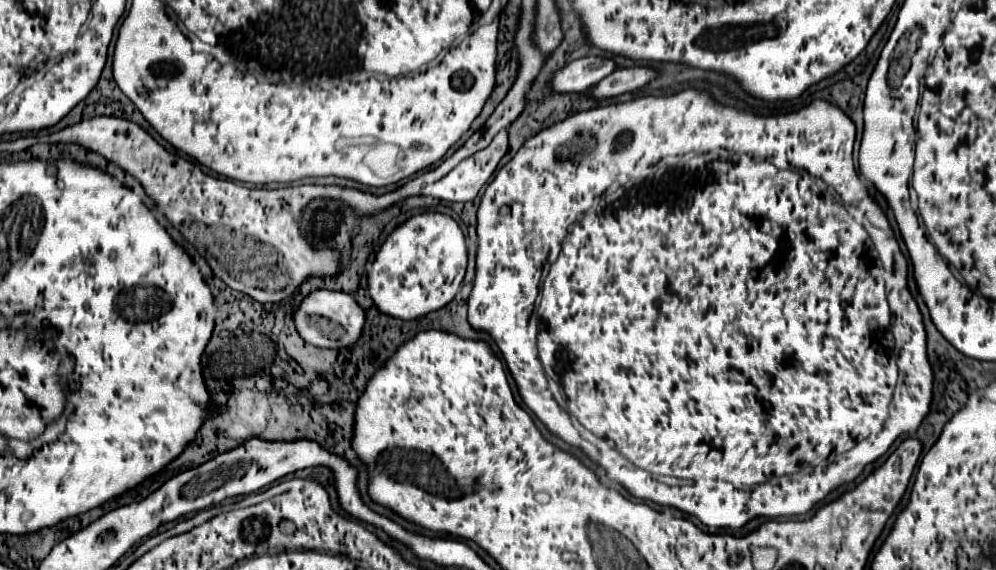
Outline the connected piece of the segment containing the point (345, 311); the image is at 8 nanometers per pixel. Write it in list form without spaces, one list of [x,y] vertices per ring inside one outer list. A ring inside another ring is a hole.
[[[313,289],[303,297],[299,307],[293,313],[293,323],[299,335],[317,347],[329,347],[329,349],[341,349],[349,347],[359,339],[359,333],[363,329],[363,309],[355,303],[355,299],[349,293],[343,291],[329,291],[329,289]]]

